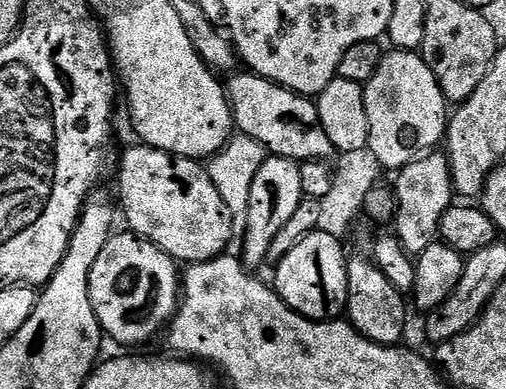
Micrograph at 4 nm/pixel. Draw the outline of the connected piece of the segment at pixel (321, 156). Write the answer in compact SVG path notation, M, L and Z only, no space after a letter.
M232 73L228 77L232 78L225 82L227 102L231 106L233 126L238 133L253 136L253 140L257 140L266 148L268 155L276 158L288 158L300 164L327 160L329 156L332 157L336 153L329 136L325 136L325 128L321 128L318 105L310 97L294 94L291 90L285 89L284 86L278 86L275 82L271 82L259 74L239 73Z

